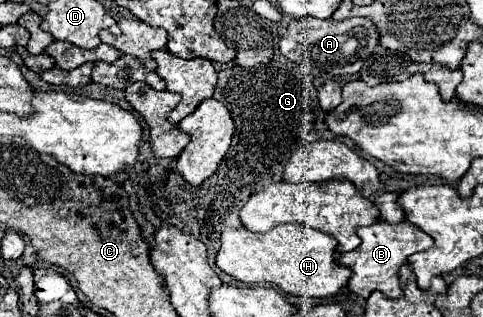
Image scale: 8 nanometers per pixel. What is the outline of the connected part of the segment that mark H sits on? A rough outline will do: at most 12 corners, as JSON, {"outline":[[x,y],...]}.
{"outline":[[299,223],[223,229],[217,267],[249,285],[329,297],[351,269]]}

